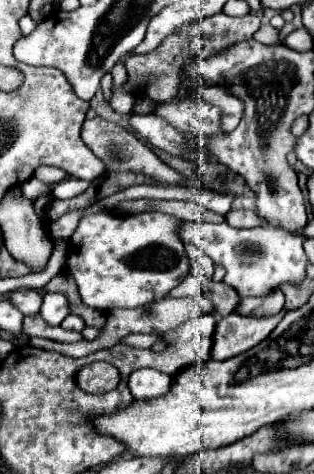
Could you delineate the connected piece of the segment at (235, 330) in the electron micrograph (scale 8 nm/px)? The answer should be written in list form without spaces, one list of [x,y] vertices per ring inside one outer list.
[[[286,308],[282,310],[284,312],[268,318],[248,318],[236,312],[222,318],[216,324],[216,332],[214,332],[212,360],[228,360],[232,356],[238,356],[254,348],[254,344],[262,342],[278,326],[282,316],[288,312]]]

